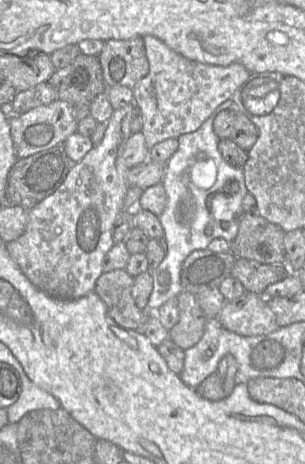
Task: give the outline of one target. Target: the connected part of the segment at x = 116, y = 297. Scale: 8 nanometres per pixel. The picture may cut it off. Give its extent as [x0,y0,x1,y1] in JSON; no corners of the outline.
[95,269,149,329]

